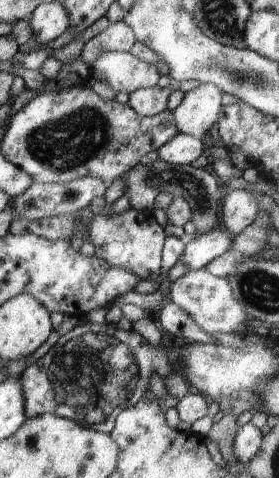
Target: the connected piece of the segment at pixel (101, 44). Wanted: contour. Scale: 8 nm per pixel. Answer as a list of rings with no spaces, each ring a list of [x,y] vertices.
[[[124,21],[110,24],[107,30],[91,38],[83,47],[81,60],[87,65],[93,64],[99,56],[105,52],[131,50],[135,45],[136,39],[133,30]]]

